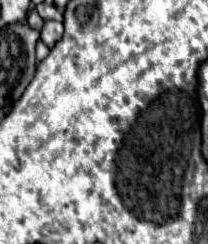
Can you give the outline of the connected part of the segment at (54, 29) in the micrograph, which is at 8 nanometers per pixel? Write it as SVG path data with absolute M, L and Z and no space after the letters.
M45 21L43 29L41 29L41 39L47 47L53 47L57 43L57 39L63 35L63 23L61 21Z

